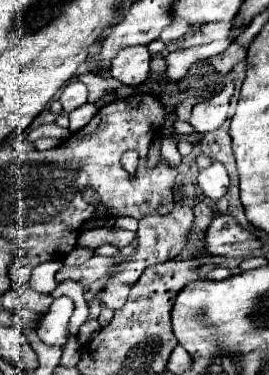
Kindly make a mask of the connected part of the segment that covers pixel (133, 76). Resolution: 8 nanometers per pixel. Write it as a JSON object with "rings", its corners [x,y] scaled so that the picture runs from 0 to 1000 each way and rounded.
{"rings":[[[535,120],[461,125],[409,168],[409,200],[461,227],[520,227],[558,184],[558,136]]]}

